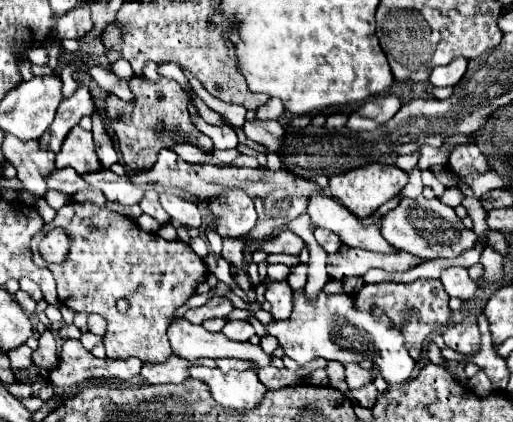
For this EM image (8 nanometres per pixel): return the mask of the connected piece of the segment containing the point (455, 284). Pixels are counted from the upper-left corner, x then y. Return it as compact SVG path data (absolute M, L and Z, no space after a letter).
M448 268L442 272L440 276L444 290L448 296L456 296L460 300L470 300L474 298L478 286L476 282L472 282L472 278L468 276L466 268Z

